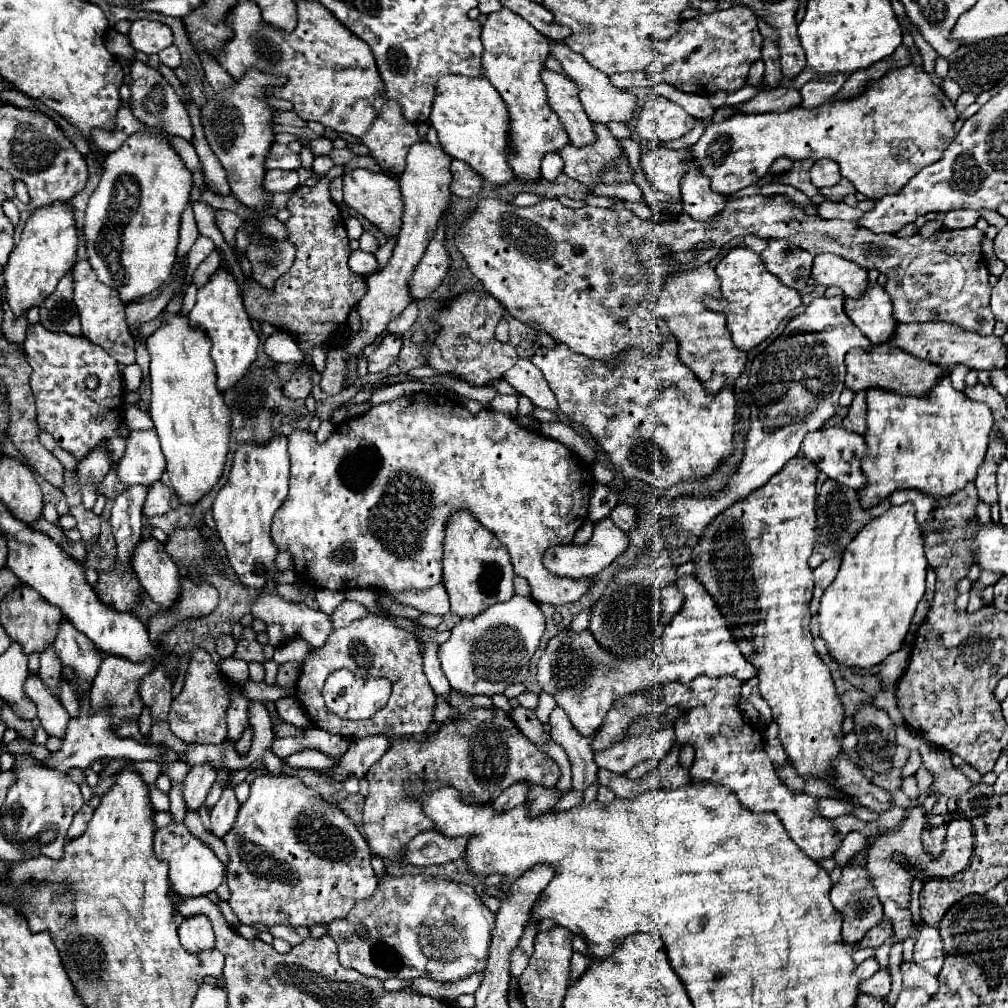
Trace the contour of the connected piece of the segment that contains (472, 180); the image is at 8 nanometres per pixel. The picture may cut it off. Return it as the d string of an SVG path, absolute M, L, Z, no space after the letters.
M452 161L452 185L450 191L458 197L472 197L482 189L482 179L472 171L468 163Z

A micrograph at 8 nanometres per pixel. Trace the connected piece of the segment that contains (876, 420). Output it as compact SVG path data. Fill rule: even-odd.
M942 375L934 385L934 391L930 391L930 395L898 395L896 391L872 387L866 391L866 405L868 429L864 439L868 445L868 453L866 459L862 459L862 471L866 473L868 483L864 489L858 491L864 509L890 497L890 493L896 489L914 487L938 499L942 495L952 495L954 491L962 489L968 481L976 479L976 471L984 459L988 447L988 433L994 419L988 405L972 401L962 391L954 389L950 375Z

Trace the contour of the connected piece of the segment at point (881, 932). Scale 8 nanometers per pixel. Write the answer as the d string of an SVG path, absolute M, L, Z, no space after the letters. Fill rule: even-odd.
M884 919L882 923L878 923L876 927L872 927L872 929L864 935L864 939L860 941L860 945L862 945L862 947L878 947L878 945L882 945L884 939L890 937L890 935L894 935L892 923L890 923L890 919Z

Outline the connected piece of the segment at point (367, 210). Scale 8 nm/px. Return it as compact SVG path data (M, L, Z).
M354 169L350 173L344 173L342 181L344 181L344 203L350 209L362 213L368 221L378 225L388 237L398 235L400 223L402 223L402 195L400 195L400 185L396 179L388 177L386 173Z

